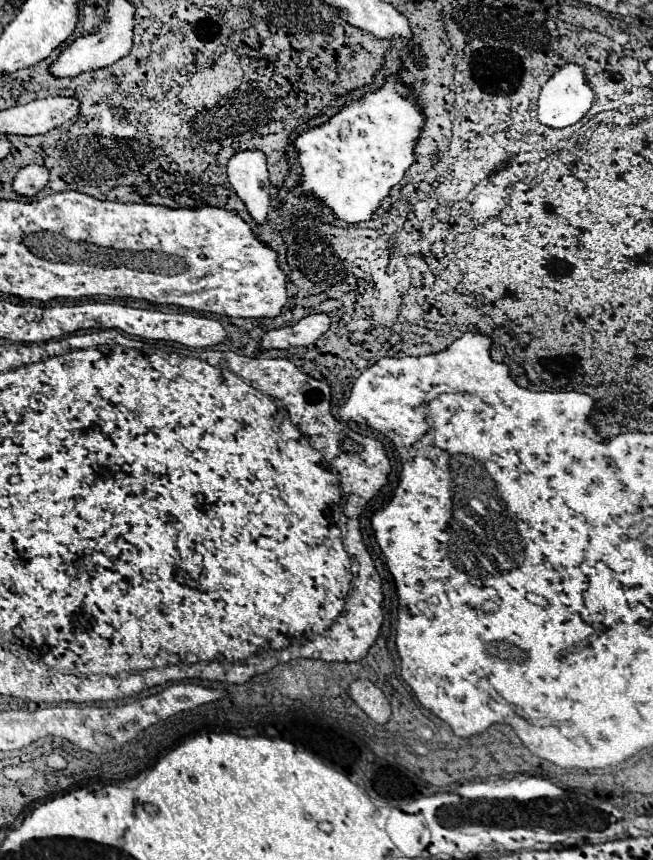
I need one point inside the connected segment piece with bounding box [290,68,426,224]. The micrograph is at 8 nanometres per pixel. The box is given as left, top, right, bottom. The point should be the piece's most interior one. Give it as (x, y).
(350, 163)

